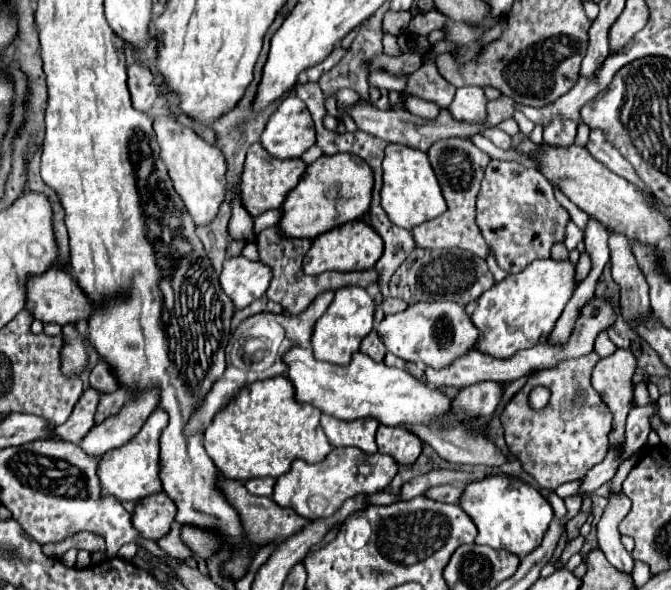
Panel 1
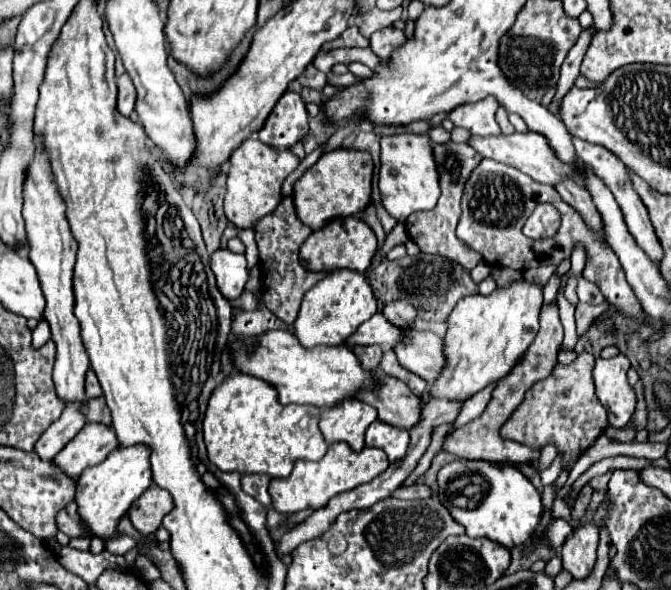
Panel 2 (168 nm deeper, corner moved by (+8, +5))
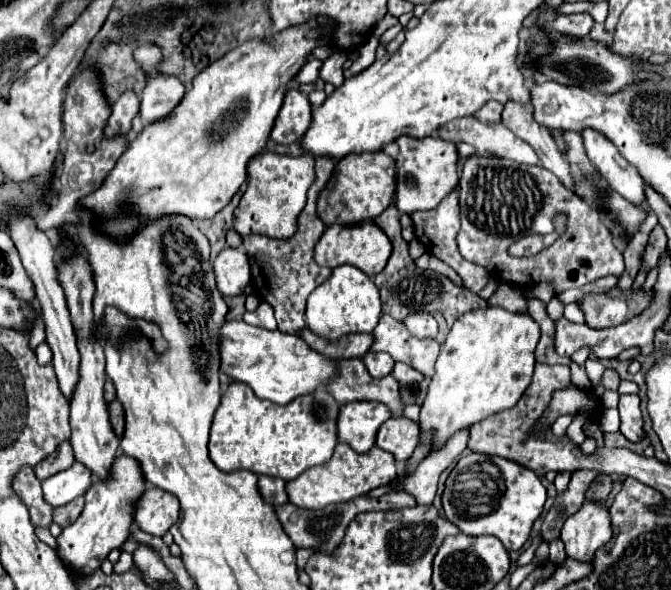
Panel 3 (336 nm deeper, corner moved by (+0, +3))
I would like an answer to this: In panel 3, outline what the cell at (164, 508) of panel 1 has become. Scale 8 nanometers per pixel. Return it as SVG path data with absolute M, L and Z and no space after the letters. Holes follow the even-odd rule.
M148 487L136 501L134 521L142 531L162 537L178 521L178 509L178 499L172 493Z

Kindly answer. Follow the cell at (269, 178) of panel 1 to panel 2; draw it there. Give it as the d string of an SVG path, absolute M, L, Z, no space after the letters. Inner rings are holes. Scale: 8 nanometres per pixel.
M246 139L230 157L228 189L224 197L224 213L228 221L234 223L238 229L250 229L258 223L258 219L272 213L282 201L284 179L298 165L300 165L300 159L292 151L288 149L278 151L262 143L260 139Z

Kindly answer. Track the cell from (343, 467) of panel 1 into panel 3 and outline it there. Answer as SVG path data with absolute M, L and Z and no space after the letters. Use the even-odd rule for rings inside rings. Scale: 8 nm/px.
M338 443L328 463L310 467L300 477L288 481L286 493L290 503L298 505L300 509L324 509L330 503L350 501L354 497L368 493L374 487L388 485L396 475L398 475L398 469L392 453L386 453L380 447L372 447L368 453L356 453L346 443Z

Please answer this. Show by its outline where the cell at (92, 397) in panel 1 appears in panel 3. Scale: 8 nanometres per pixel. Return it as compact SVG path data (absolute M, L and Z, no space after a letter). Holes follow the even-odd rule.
M62 441L62 445L58 445L56 453L42 459L36 467L34 467L34 473L38 479L46 479L58 471L64 471L68 469L70 465L74 463L74 451L70 449L70 441Z

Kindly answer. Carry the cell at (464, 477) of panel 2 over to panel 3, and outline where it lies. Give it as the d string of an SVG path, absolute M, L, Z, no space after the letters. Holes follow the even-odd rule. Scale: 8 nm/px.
M470 453L462 457L446 479L442 493L444 515L458 525L464 535L492 535L502 541L508 551L522 549L530 539L534 521L542 515L546 503L546 487L538 475L514 461L502 457Z

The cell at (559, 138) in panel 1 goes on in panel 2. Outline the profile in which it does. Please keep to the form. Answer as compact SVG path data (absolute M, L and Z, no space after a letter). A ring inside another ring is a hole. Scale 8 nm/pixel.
M594 27L590 29L584 29L576 41L576 45L568 51L564 63L562 63L562 69L560 69L560 79L558 79L558 91L556 91L556 97L558 95L564 95L570 87L574 87L574 81L576 77L580 75L580 63L584 59L584 53L588 51L590 47L590 41L592 37L596 35Z

